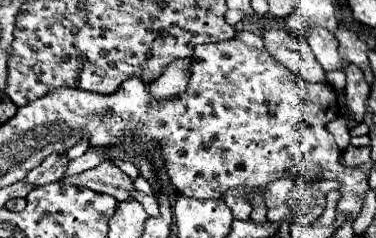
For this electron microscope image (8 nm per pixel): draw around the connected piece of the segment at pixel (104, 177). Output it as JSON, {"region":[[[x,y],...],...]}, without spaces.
{"region":[[[104,162],[88,172],[72,176],[72,178],[62,178],[60,182],[72,184],[78,188],[90,188],[90,190],[102,192],[102,194],[110,194],[116,200],[128,200],[130,198],[128,190],[134,188],[132,180],[120,168],[116,168],[112,162]]]}

